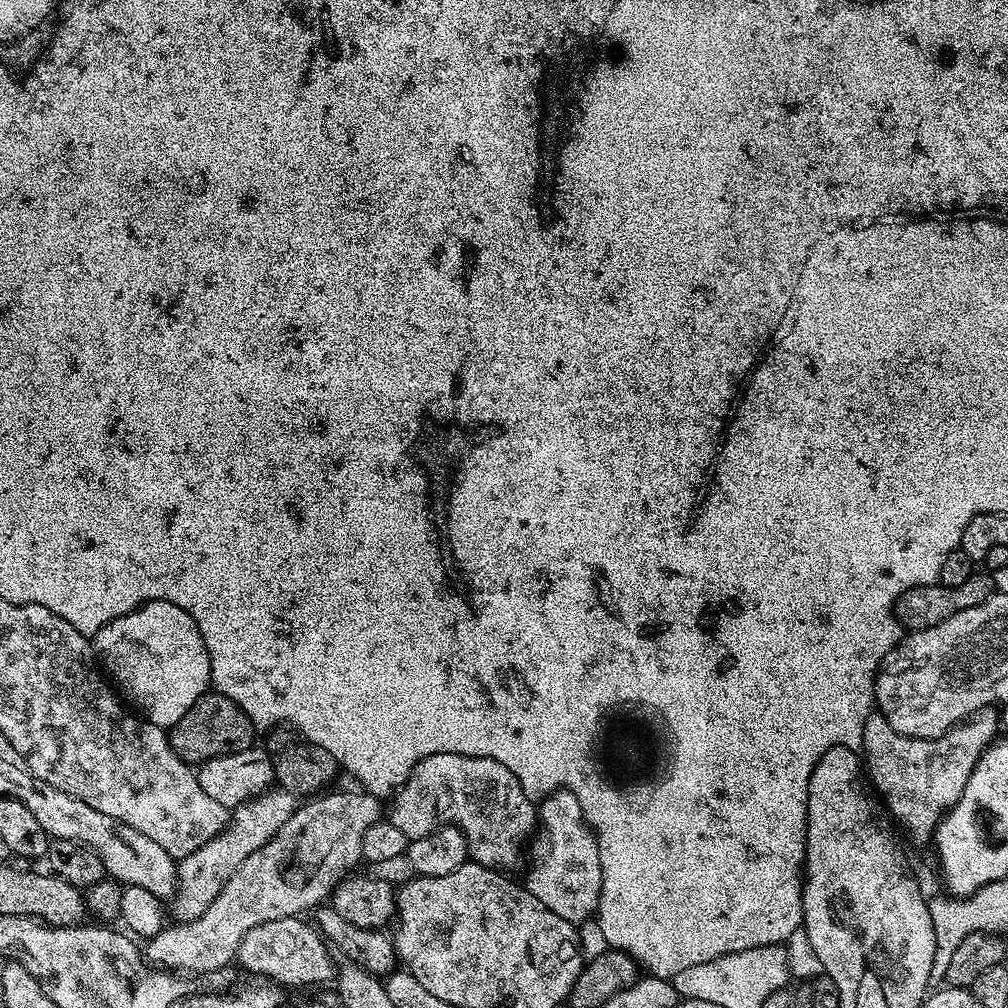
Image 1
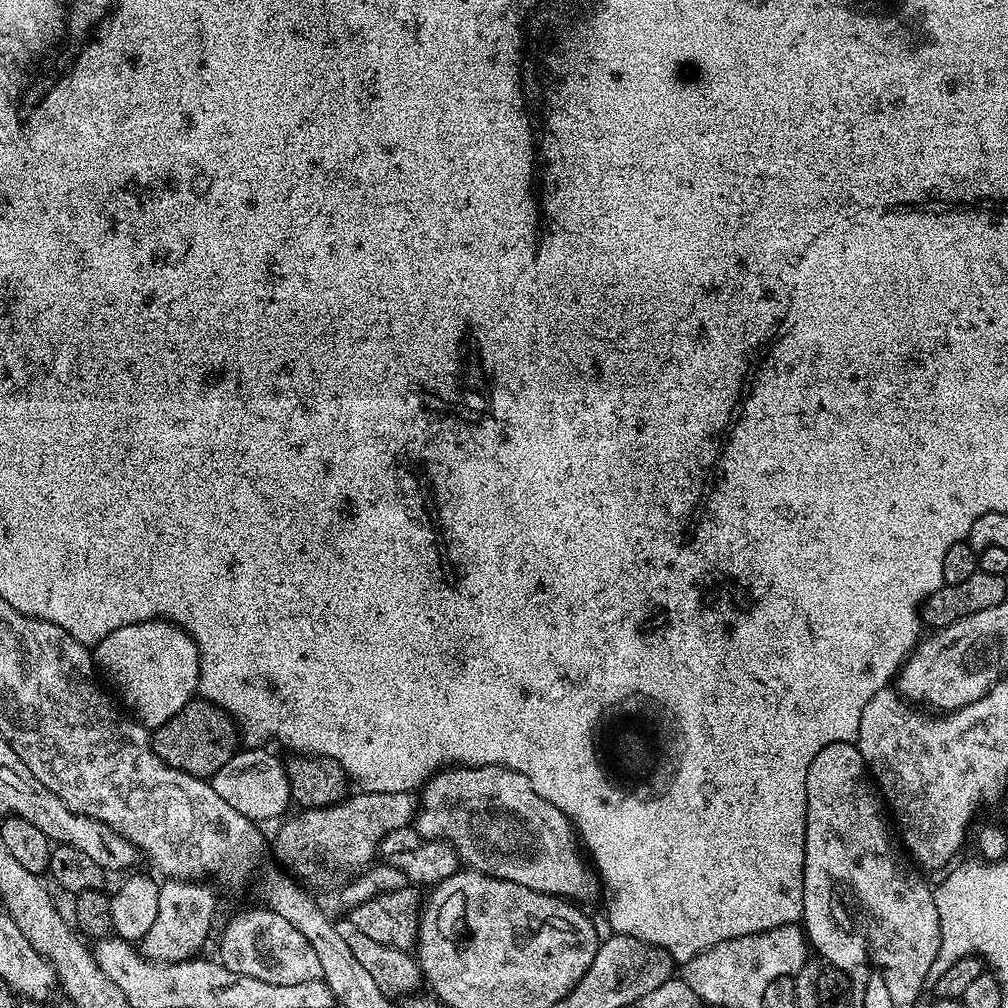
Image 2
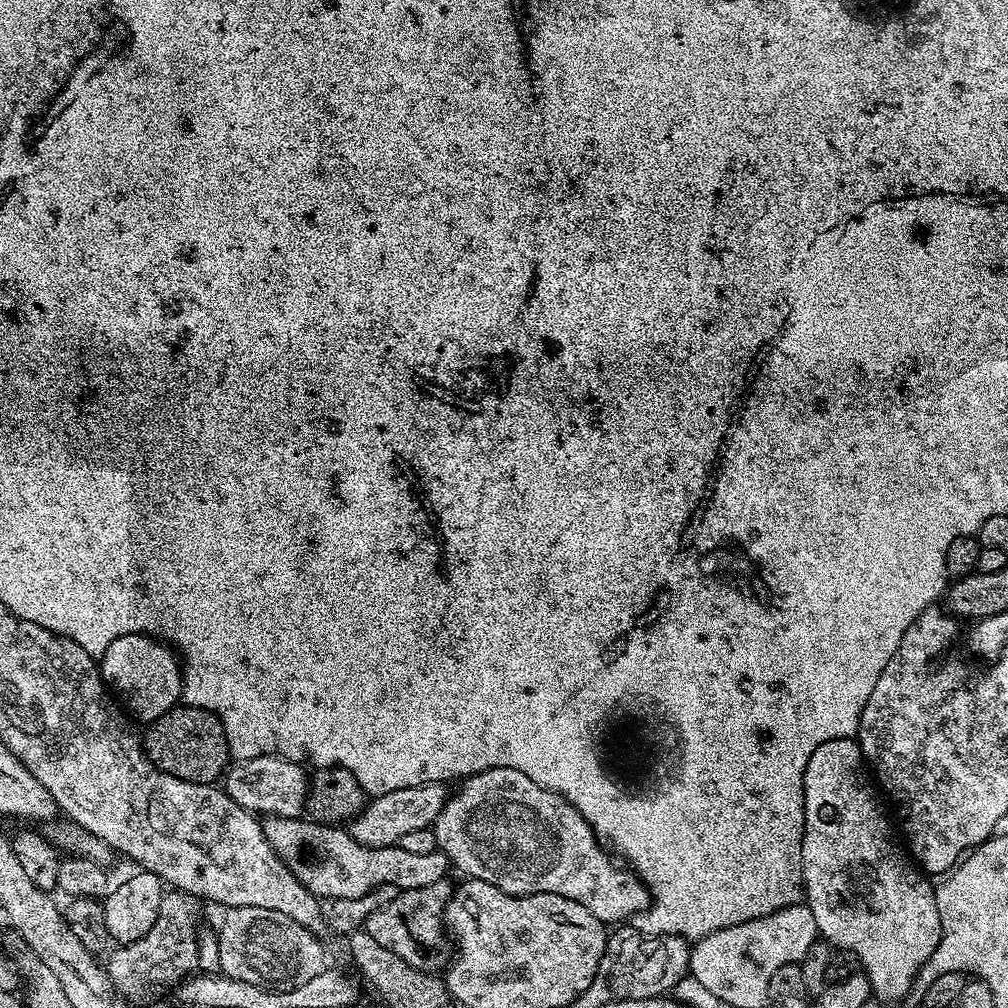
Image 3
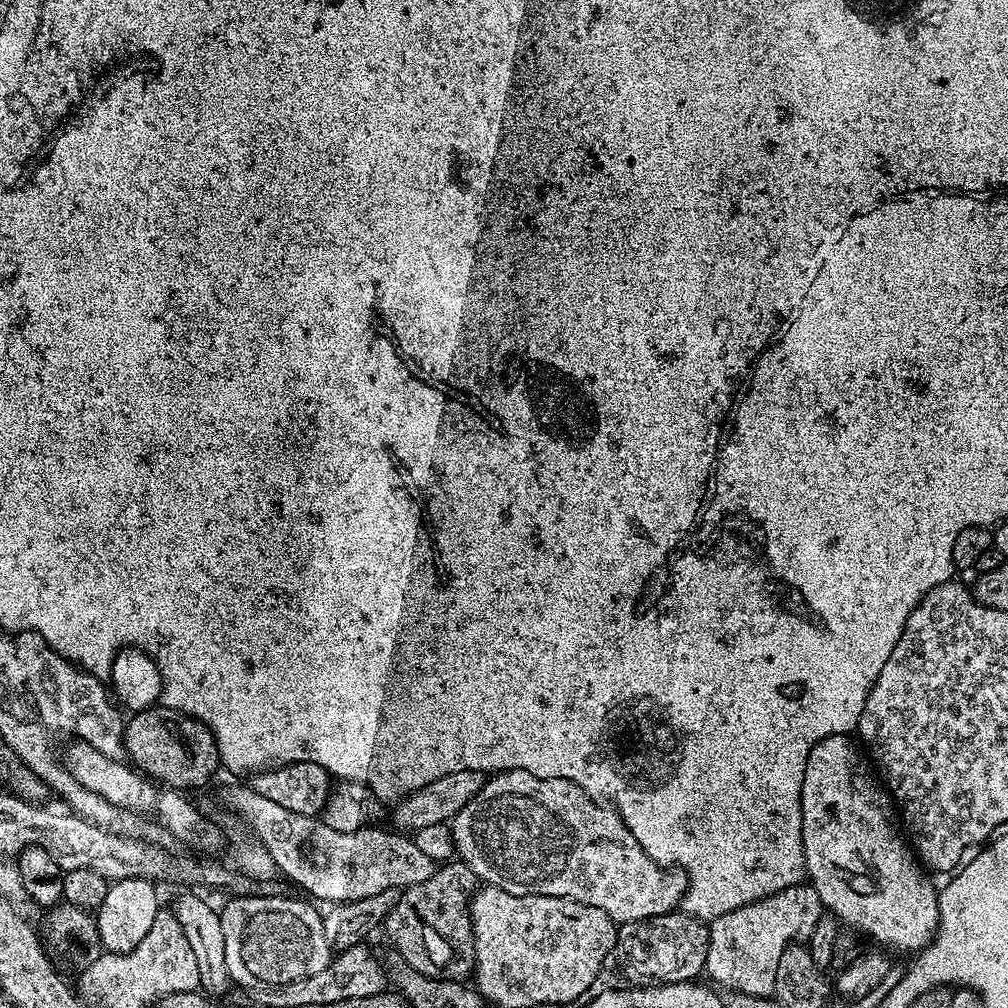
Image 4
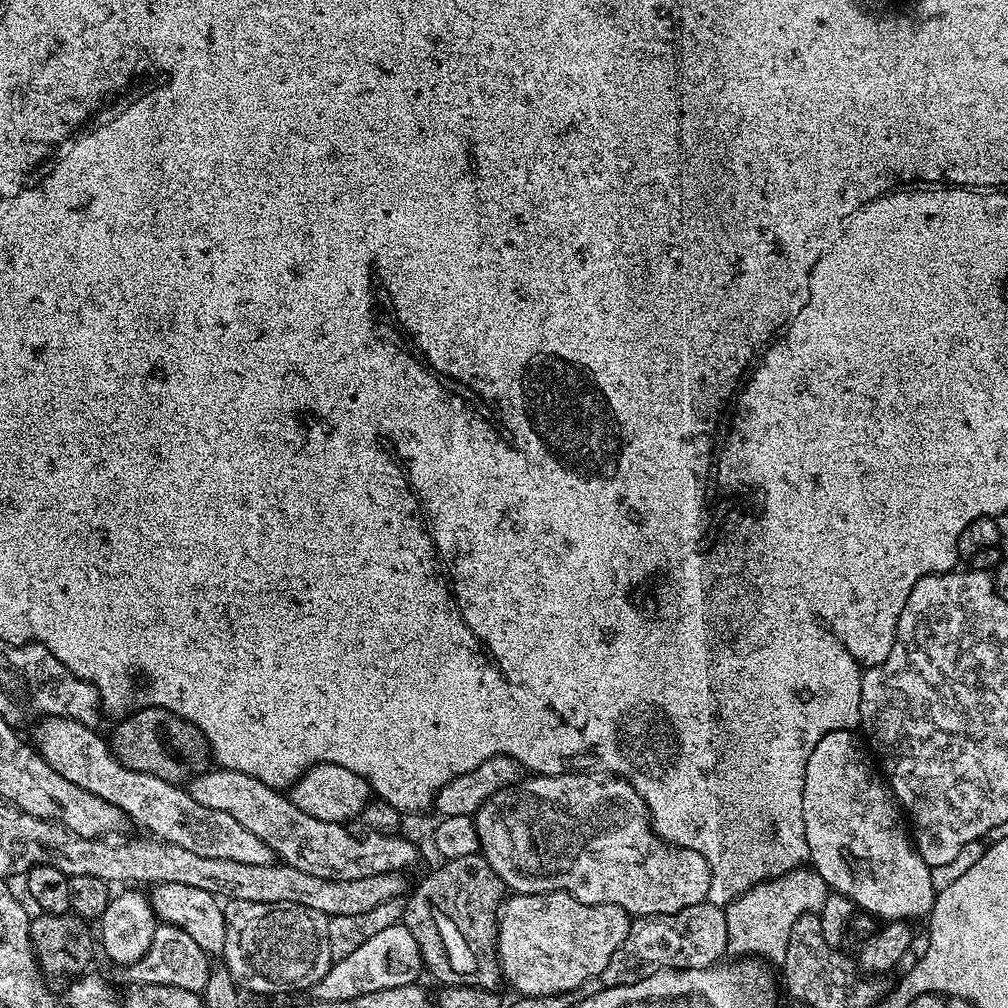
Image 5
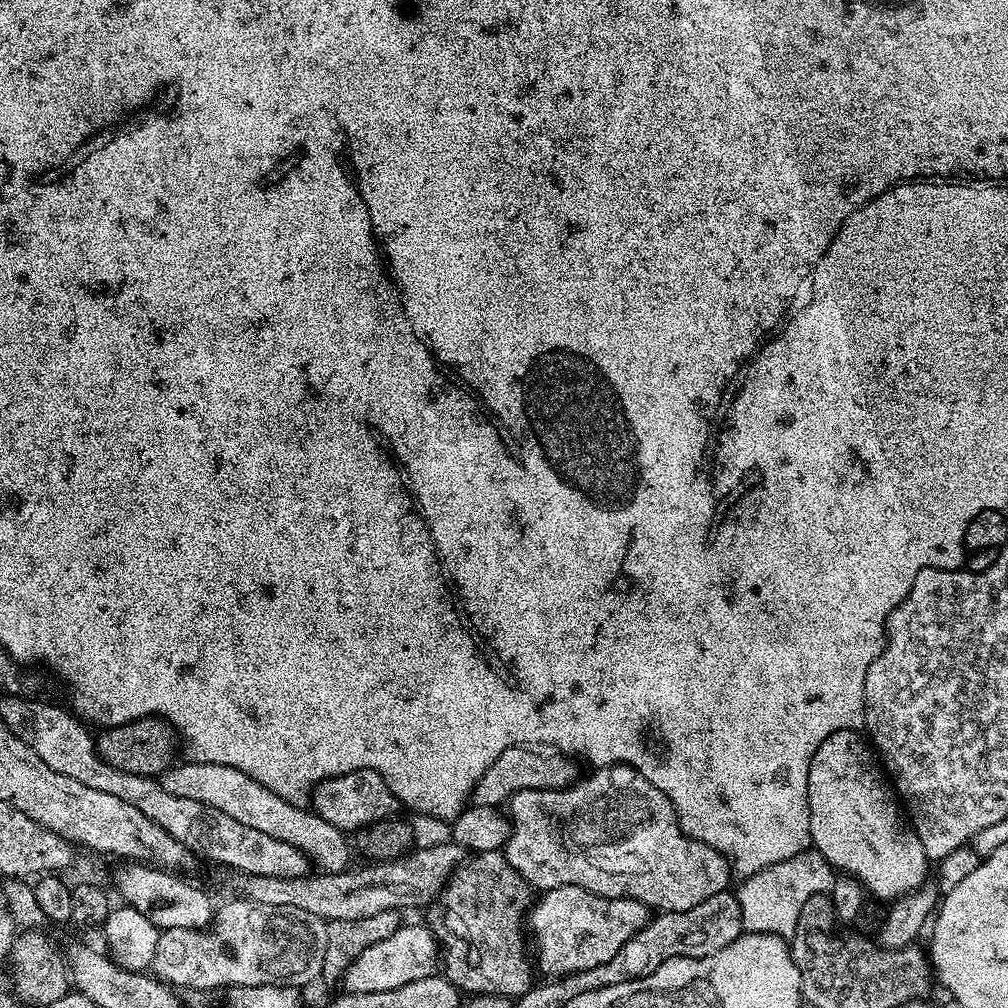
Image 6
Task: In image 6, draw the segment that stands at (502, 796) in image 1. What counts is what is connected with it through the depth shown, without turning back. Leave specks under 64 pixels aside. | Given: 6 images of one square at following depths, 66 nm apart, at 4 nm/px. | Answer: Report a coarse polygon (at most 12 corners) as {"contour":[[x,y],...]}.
{"contour":[[625,765],[507,801],[529,888],[681,912],[718,850]]}

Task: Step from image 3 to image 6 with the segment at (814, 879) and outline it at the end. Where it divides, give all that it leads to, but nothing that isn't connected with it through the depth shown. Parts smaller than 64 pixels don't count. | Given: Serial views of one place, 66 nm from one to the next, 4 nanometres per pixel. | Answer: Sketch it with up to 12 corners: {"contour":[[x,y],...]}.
{"contour":[[838,730],[808,775],[811,847],[898,900],[930,861],[869,741]]}

